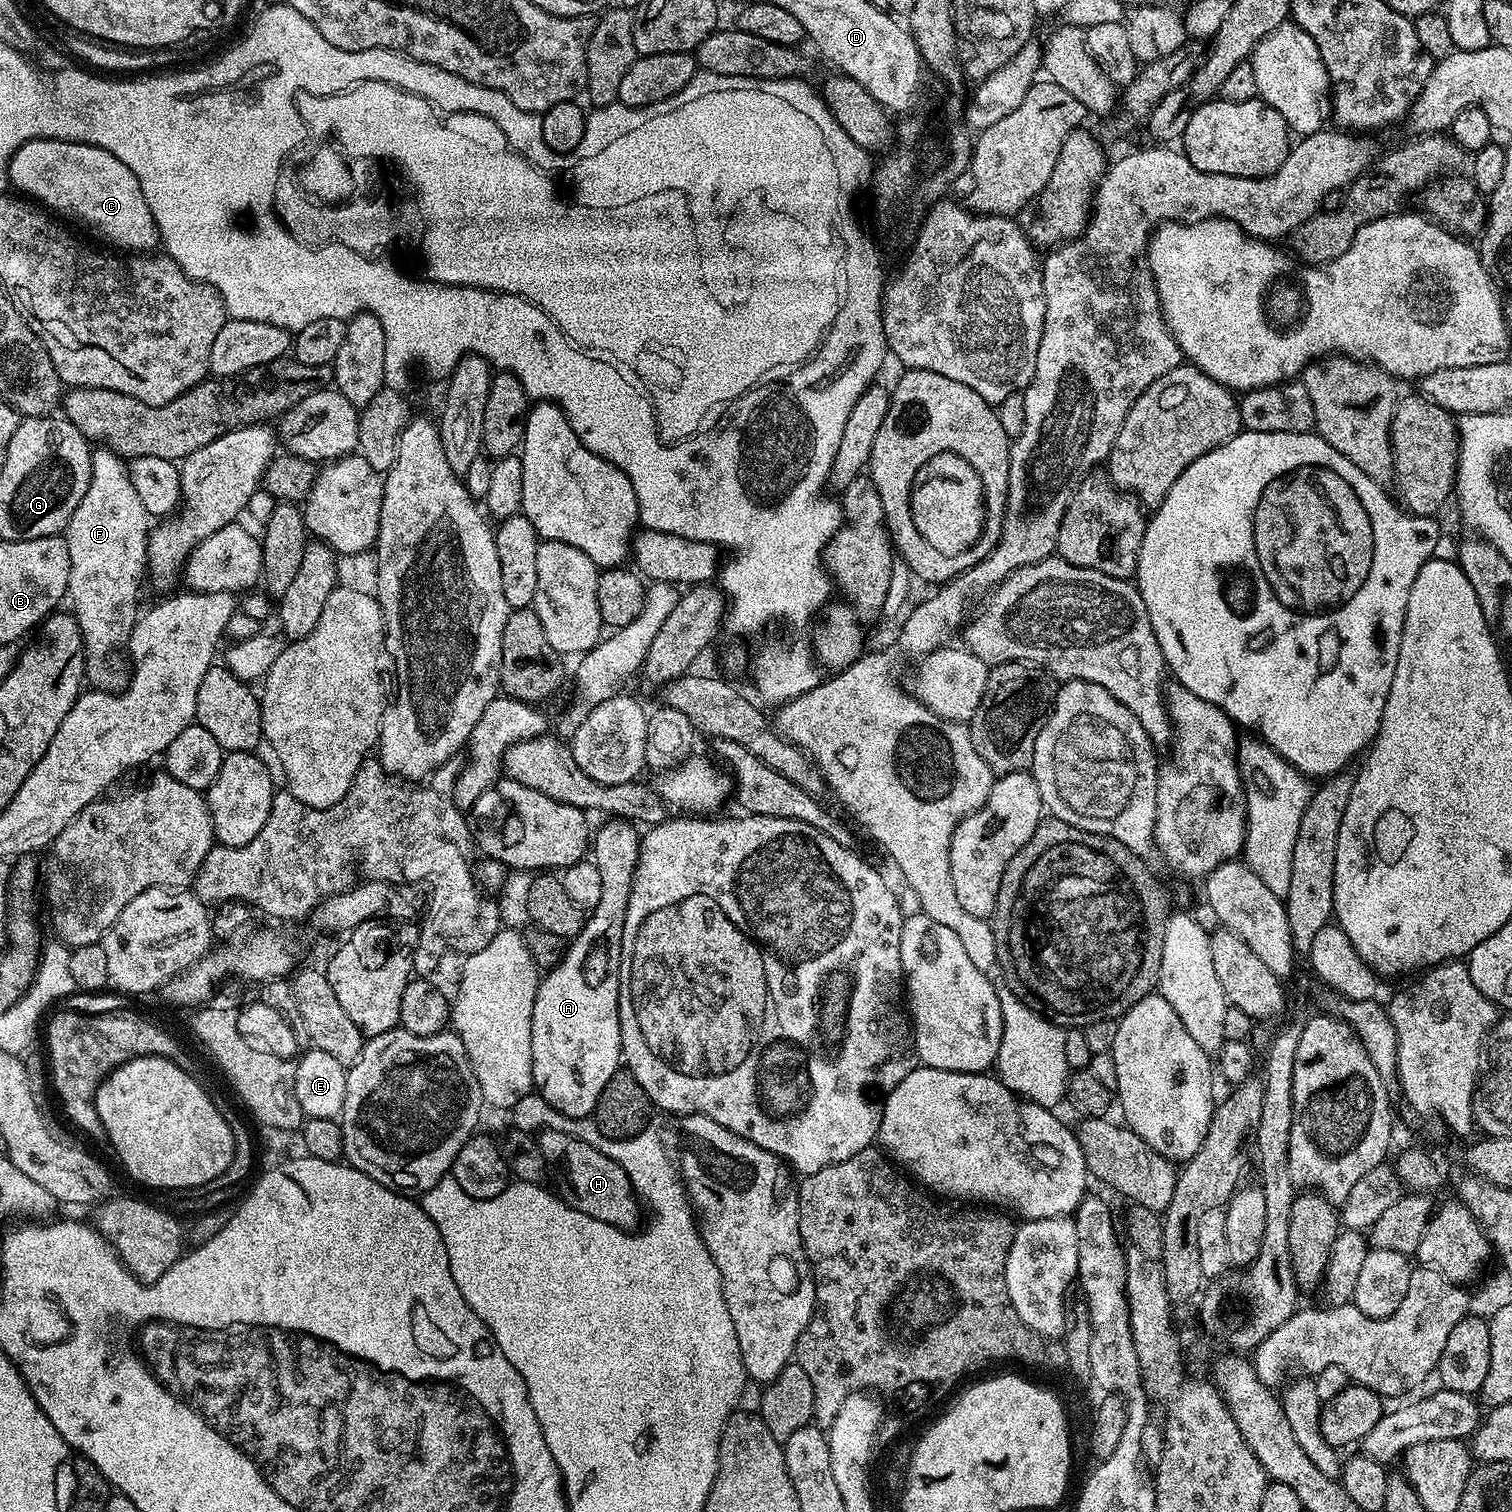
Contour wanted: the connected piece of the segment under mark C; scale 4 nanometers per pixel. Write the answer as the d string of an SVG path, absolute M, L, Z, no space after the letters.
M28 140L10 158L7 183L13 184L17 193L31 198L49 213L60 218L69 216L72 220L81 220L86 227L105 236L114 247L125 248L125 253L148 254L155 249L152 247L160 244L160 231L154 222L154 214L150 214L150 206L146 206L146 194L142 194L138 178L134 178L133 172L122 166L114 154L98 146L80 144L77 140Z

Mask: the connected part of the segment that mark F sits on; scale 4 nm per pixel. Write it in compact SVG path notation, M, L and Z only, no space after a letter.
M97 447L92 454L90 486L86 486L86 494L82 494L82 502L78 502L78 510L74 510L67 528L62 533L70 550L67 597L68 602L72 604L70 610L78 622L83 638L85 681L93 691L118 694L124 692L131 684L127 673L111 674L105 656L112 648L127 645L130 634L133 633L133 628L139 620L138 594L142 582L144 583L148 566L149 531L148 511L146 506L142 506L142 498L138 498L138 493L130 482L125 461L109 448Z

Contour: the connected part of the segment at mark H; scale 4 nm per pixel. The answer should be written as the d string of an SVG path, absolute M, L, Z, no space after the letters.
M556 1126L545 1127L548 1129L539 1134L538 1141L546 1164L552 1172L556 1171L554 1191L561 1201L598 1222L625 1230L639 1229L642 1224L641 1205L626 1170L622 1170L622 1166L613 1158L602 1154L602 1150L590 1146L590 1142L571 1136L559 1127L552 1127Z

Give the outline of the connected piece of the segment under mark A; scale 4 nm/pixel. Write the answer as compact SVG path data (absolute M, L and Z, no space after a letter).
M585 919L582 930L571 937L564 957L543 973L534 1000L534 1018L530 1026L532 1039L532 1083L540 1091L543 1103L569 1120L591 1117L596 1103L610 1078L621 1067L620 1025L620 962L625 947L624 921Z

